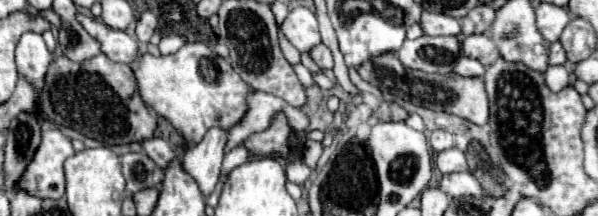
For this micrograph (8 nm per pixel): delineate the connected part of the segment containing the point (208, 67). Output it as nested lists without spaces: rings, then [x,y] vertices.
[[[188,42],[184,44],[176,54],[172,56],[152,56],[152,54],[142,54],[138,60],[138,68],[134,70],[136,80],[138,80],[138,88],[140,88],[140,96],[142,100],[162,118],[170,120],[170,124],[180,132],[180,136],[188,142],[188,144],[198,144],[206,130],[212,126],[218,126],[222,130],[230,130],[234,124],[238,124],[246,110],[248,110],[248,94],[252,94],[254,90],[234,72],[234,68],[230,66],[228,60],[220,58],[212,48],[208,48],[204,42]]]

